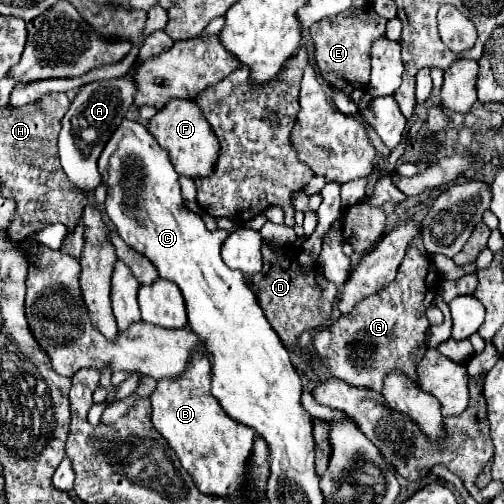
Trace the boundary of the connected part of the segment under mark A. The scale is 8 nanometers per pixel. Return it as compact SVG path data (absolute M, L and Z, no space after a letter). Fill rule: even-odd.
M130 73L118 79L92 81L78 91L76 99L72 101L68 113L62 119L62 131L58 137L60 165L68 175L70 183L76 189L84 191L86 195L92 193L102 183L98 173L98 157L104 149L104 143L108 143L108 137L124 121L128 109L134 103L134 95L136 95L136 83L132 81Z

